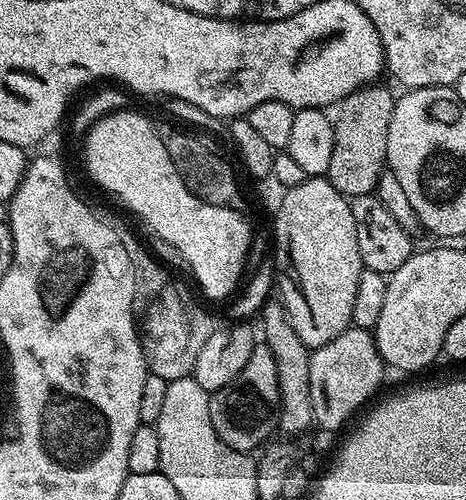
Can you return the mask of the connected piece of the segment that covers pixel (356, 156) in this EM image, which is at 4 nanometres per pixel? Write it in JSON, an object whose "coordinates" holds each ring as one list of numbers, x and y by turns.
{"coordinates":[[380,85,363,86,361,90,355,90,340,101,335,111,337,114,334,114,334,152,330,155,326,177,349,200,373,193,386,169,386,132,390,132,390,116,396,107,396,98]]}

